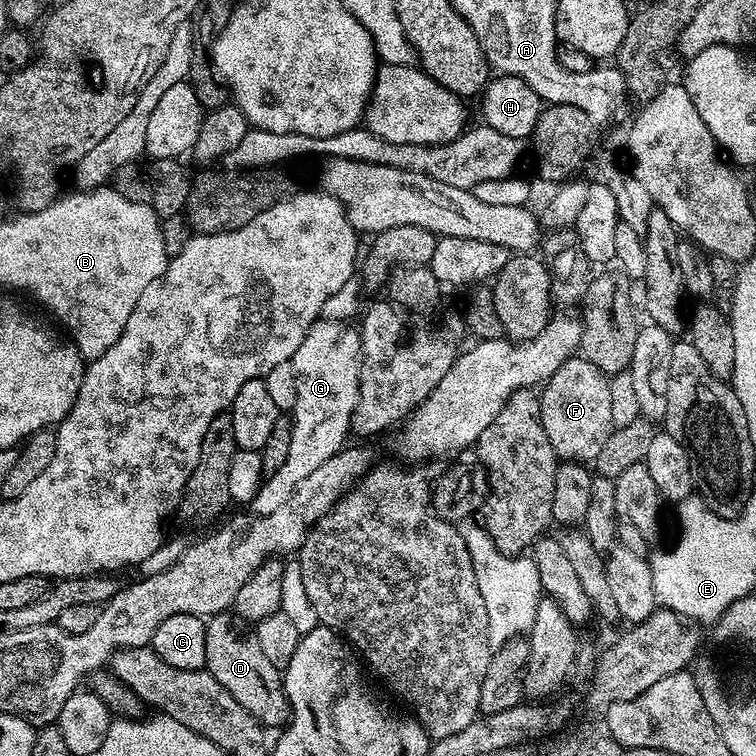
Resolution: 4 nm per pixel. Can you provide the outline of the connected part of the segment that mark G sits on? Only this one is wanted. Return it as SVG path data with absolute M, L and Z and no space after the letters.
M315 320L306 330L306 338L302 338L302 346L294 350L291 358L294 374L298 382L298 398L294 402L290 413L292 419L292 433L290 434L290 451L286 453L286 462L278 466L278 470L271 473L263 481L257 496L250 503L255 515L269 516L274 510L280 509L290 499L290 494L298 490L298 485L322 462L334 458L341 448L345 447L347 436L352 432L352 415L358 406L358 382L360 381L360 334L351 323L343 320Z

